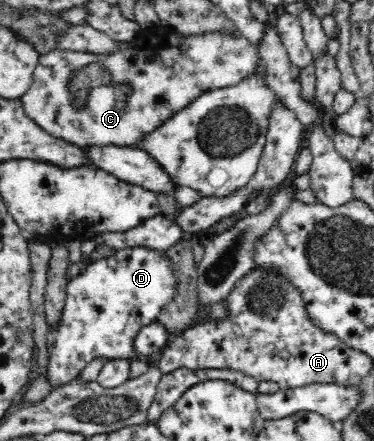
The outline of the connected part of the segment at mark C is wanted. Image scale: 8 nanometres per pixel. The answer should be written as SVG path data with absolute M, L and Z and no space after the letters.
M161 24L143 28L133 40L106 54L56 48L40 55L31 87L21 102L26 114L57 139L83 149L108 145L142 149L144 137L164 124L165 120L182 112L206 91L238 84L255 72L260 63L259 48L238 32L184 35Z

